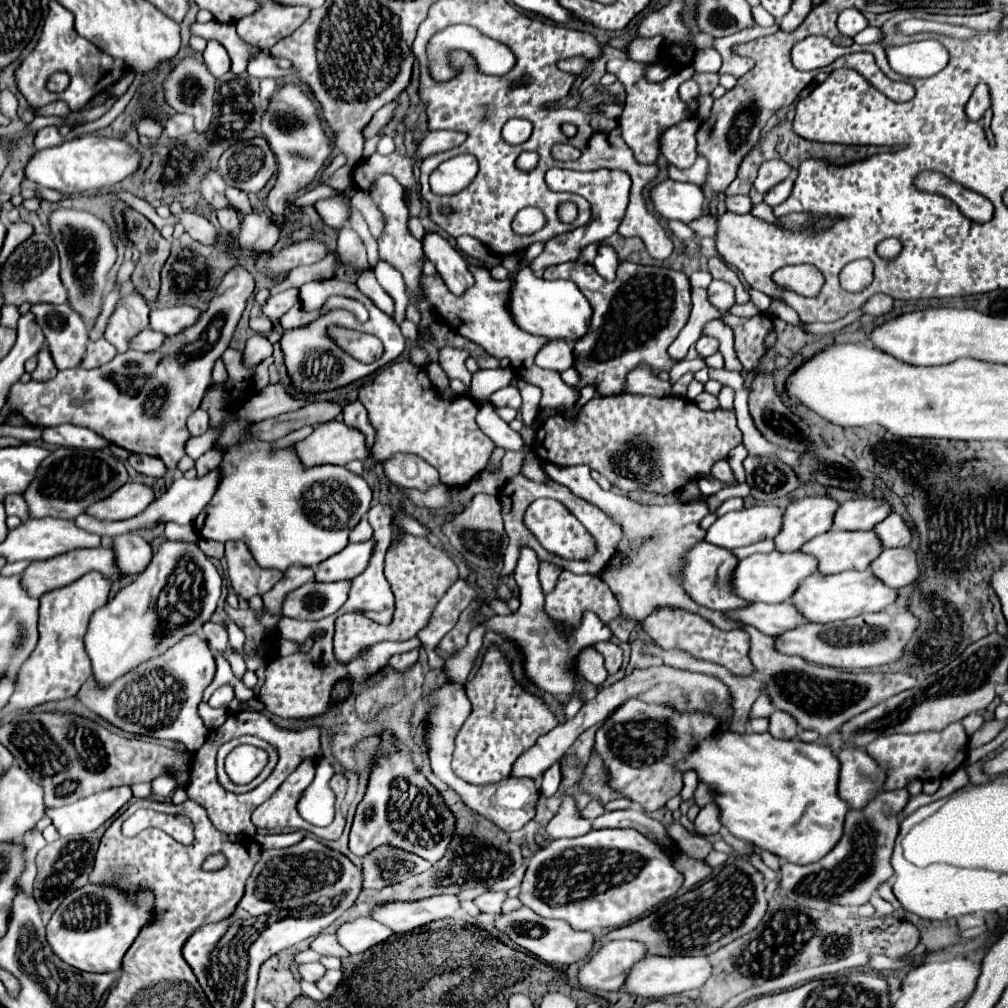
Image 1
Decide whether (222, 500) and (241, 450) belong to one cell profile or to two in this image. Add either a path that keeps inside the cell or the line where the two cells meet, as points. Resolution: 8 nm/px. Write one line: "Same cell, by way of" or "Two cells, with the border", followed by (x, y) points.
Same cell, by way of (241, 475)

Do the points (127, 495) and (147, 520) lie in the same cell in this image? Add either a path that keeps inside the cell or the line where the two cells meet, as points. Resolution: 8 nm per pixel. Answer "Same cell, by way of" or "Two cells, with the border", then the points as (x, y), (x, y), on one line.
Two cells, with the border (86, 512), (89, 515), (93, 515), (93, 517), (107, 521), (130, 519), (145, 511), (157, 497)

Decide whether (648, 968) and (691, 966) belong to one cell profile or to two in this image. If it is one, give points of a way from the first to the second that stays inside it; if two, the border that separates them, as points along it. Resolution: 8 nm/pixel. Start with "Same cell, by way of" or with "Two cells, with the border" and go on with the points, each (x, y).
Same cell, by way of (669, 969)

